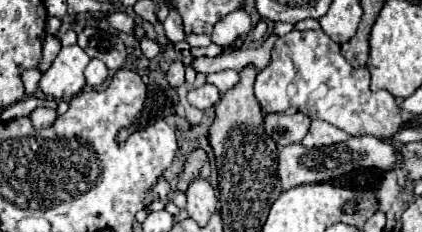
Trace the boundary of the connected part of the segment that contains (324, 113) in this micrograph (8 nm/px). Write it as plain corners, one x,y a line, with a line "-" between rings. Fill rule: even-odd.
293,30
277,38
271,50
271,64
257,74
255,98
259,100
263,112
285,112
289,106
293,106
305,116
325,120
349,132
351,136
375,136
385,140
396,150
397,181
401,188
404,186
401,153
403,143
393,140
403,122
395,98
385,90
371,92
367,66
353,68
341,56
339,44
329,40
329,36
325,36
321,30

